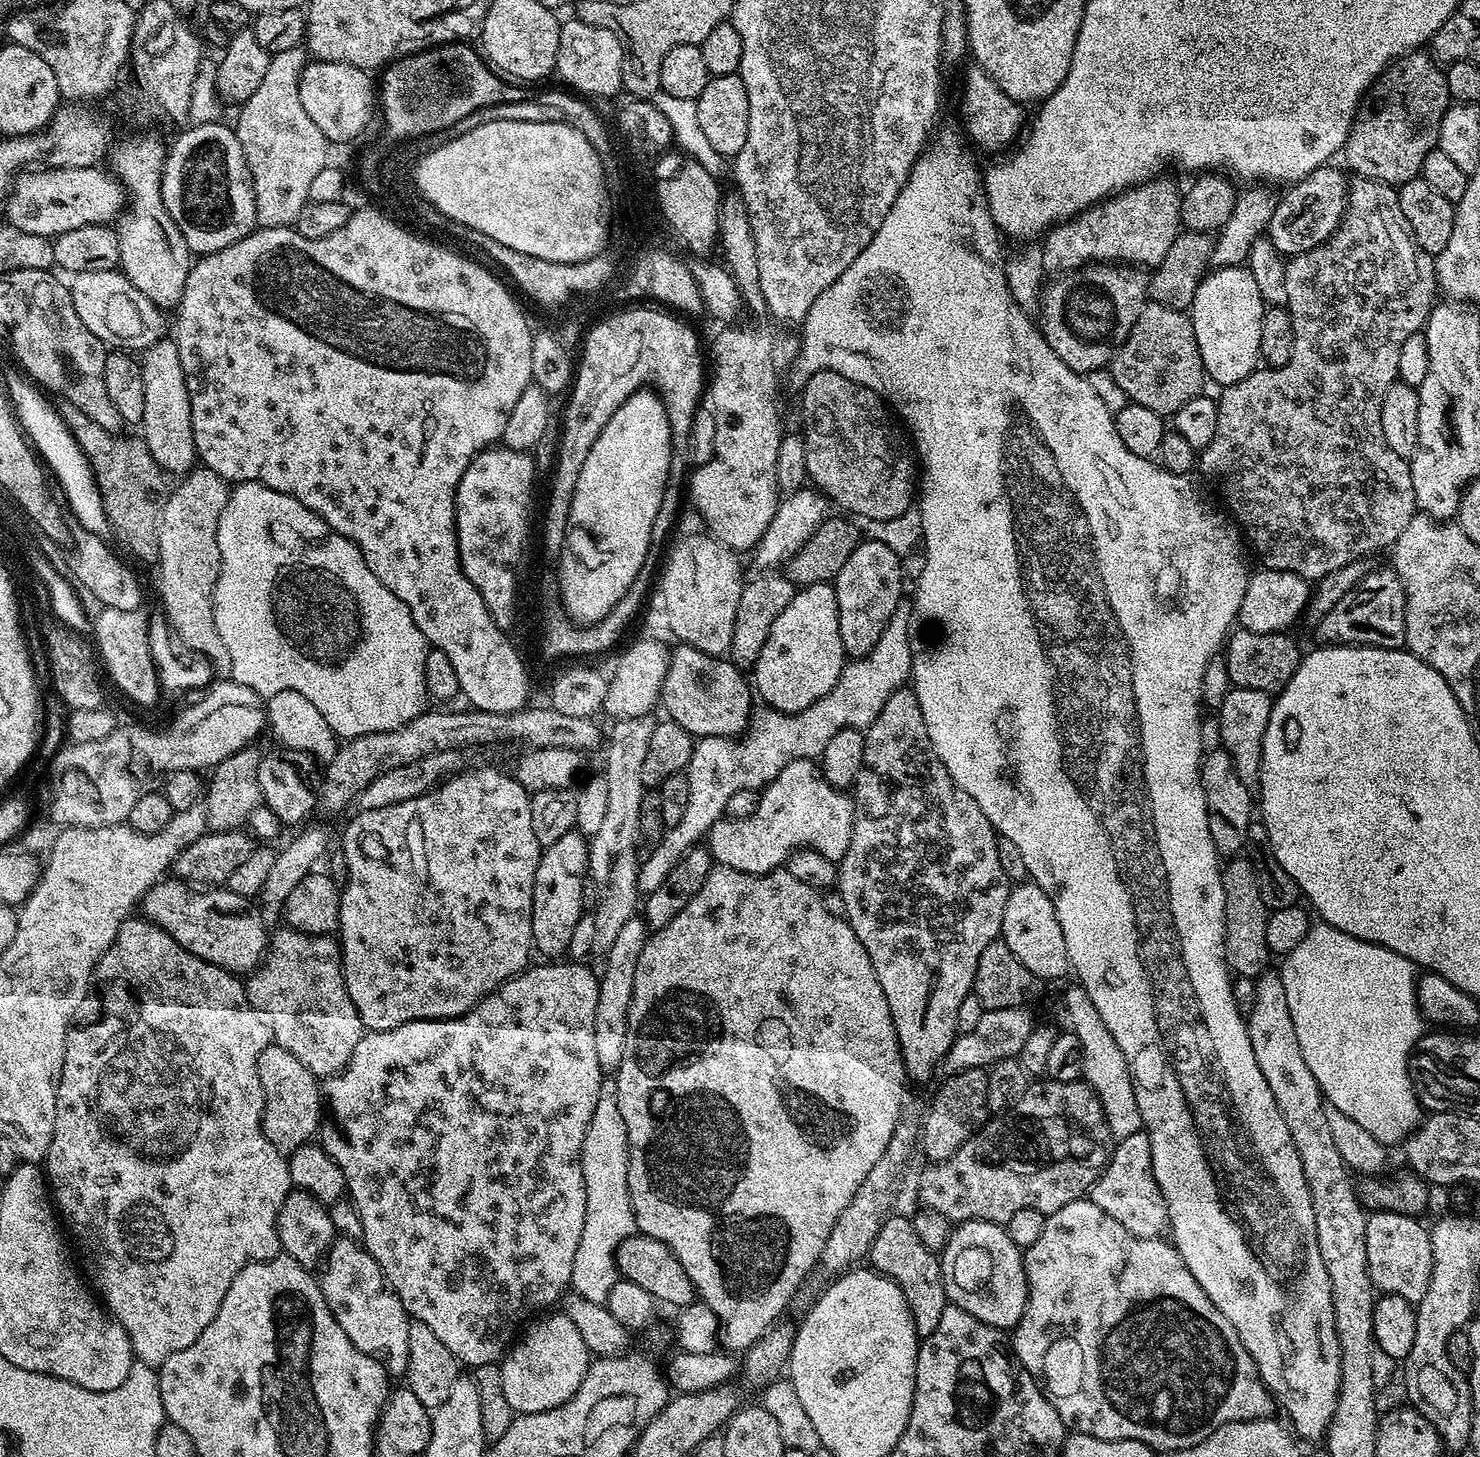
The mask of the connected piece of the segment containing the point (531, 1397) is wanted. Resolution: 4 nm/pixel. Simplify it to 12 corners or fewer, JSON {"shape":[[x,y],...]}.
{"shape":[[541,1315],[507,1349],[513,1413],[569,1400],[590,1363],[568,1316]]}

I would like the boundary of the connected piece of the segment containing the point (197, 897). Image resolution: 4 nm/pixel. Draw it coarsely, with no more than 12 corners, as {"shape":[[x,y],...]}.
{"shape":[[161,878],[143,919],[178,946],[251,974],[270,928],[226,886]]}

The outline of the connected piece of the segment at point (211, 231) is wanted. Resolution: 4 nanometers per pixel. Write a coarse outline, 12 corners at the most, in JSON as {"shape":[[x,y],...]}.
{"shape":[[223,122],[167,149],[161,196],[193,253],[257,227]]}

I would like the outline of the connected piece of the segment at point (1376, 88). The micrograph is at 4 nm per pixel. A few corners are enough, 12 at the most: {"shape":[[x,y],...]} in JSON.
{"shape":[[1417,50],[1360,101],[1342,157],[1357,177],[1417,179],[1450,105]]}

